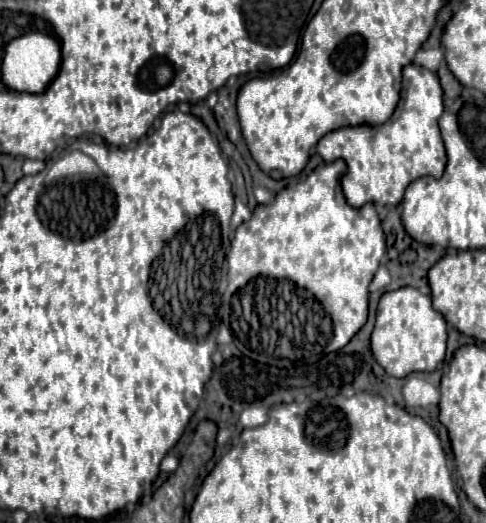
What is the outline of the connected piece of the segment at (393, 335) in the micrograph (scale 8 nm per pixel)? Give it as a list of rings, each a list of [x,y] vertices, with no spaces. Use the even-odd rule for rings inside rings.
[[[400,288],[386,292],[380,298],[376,326],[372,332],[372,354],[376,362],[394,378],[406,378],[412,372],[434,372],[446,356],[448,328],[440,312],[434,310],[430,296],[420,294],[416,288]]]

